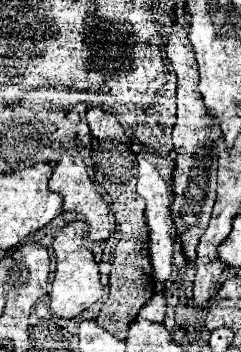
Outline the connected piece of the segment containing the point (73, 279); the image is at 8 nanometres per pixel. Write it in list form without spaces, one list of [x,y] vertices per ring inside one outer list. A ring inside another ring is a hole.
[[[71,222],[59,230],[59,256],[57,256],[57,272],[51,292],[51,310],[61,318],[77,318],[83,310],[87,310],[103,296],[99,266],[93,254],[89,256],[85,244],[85,232],[87,232],[85,222]]]

